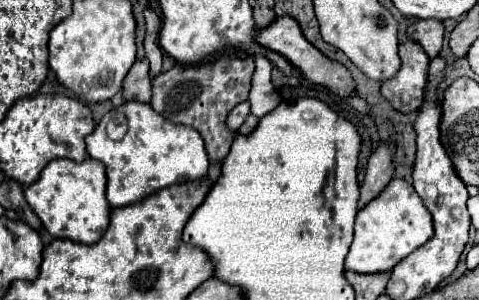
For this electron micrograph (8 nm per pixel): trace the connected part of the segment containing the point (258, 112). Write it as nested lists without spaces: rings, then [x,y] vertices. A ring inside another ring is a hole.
[[[256,56],[256,72],[252,78],[252,90],[248,98],[252,106],[252,114],[256,118],[262,118],[280,104],[280,98],[276,98],[276,90],[270,82],[270,72],[272,72],[272,64],[266,58]]]

